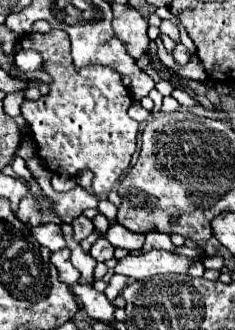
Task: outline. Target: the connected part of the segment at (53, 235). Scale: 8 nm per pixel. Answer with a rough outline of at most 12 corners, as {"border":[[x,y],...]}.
{"border":[[58,224],[32,228],[34,238],[52,252],[66,246]]}

